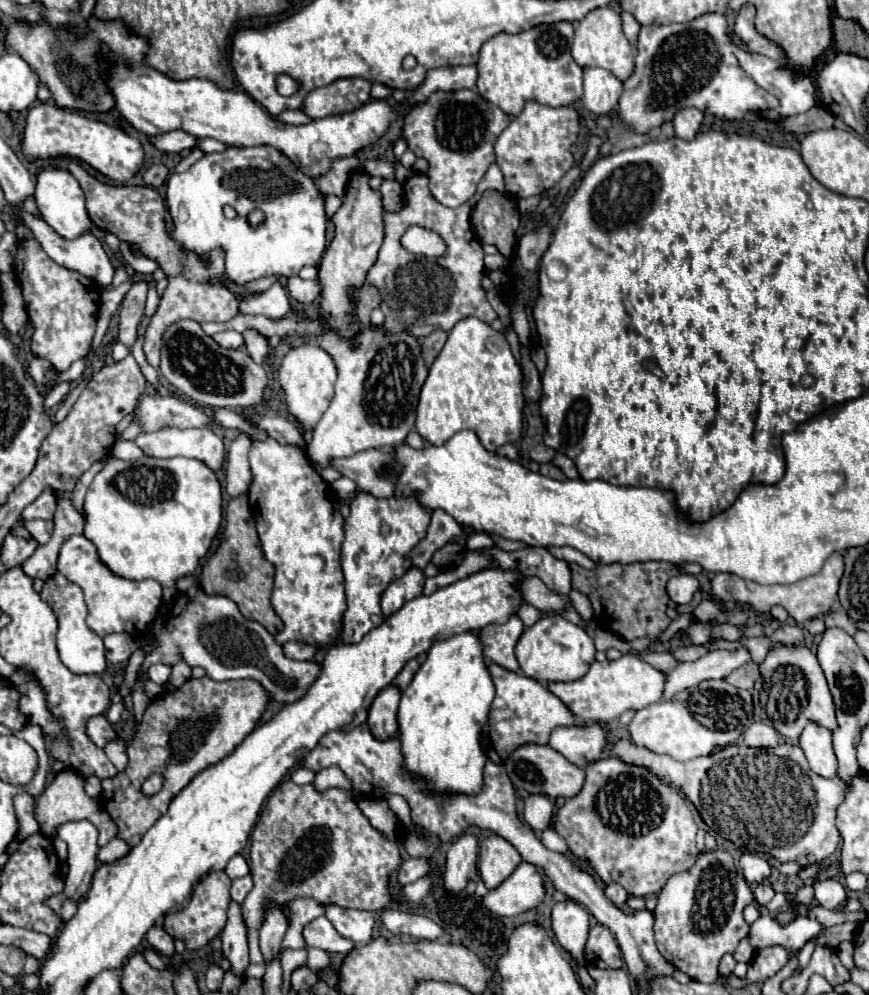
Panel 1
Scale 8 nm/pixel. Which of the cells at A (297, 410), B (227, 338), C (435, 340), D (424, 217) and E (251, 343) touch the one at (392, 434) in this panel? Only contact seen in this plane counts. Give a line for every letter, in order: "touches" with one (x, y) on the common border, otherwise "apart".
A: touches (335, 381)
B: touches (226, 330)
C: touches (422, 354)
D: touches (400, 332)
E: touches (257, 330)

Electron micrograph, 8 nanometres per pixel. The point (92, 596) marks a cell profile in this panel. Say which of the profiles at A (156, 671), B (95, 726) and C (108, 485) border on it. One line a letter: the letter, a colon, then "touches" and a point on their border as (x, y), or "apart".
A: apart
B: apart
C: touches (120, 575)

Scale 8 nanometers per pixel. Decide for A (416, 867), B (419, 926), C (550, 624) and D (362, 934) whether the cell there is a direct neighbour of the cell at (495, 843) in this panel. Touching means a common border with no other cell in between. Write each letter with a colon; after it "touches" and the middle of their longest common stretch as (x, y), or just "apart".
A: apart
B: apart
C: apart
D: apart

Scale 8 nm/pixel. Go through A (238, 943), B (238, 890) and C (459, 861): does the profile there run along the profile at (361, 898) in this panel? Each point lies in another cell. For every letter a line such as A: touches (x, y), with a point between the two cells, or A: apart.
A: touches (246, 932)
B: touches (250, 890)
C: apart

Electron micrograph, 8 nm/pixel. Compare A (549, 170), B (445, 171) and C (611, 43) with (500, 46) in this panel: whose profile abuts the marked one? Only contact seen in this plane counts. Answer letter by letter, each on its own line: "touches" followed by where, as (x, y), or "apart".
A: touches (540, 103)
B: touches (492, 103)
C: touches (570, 49)

